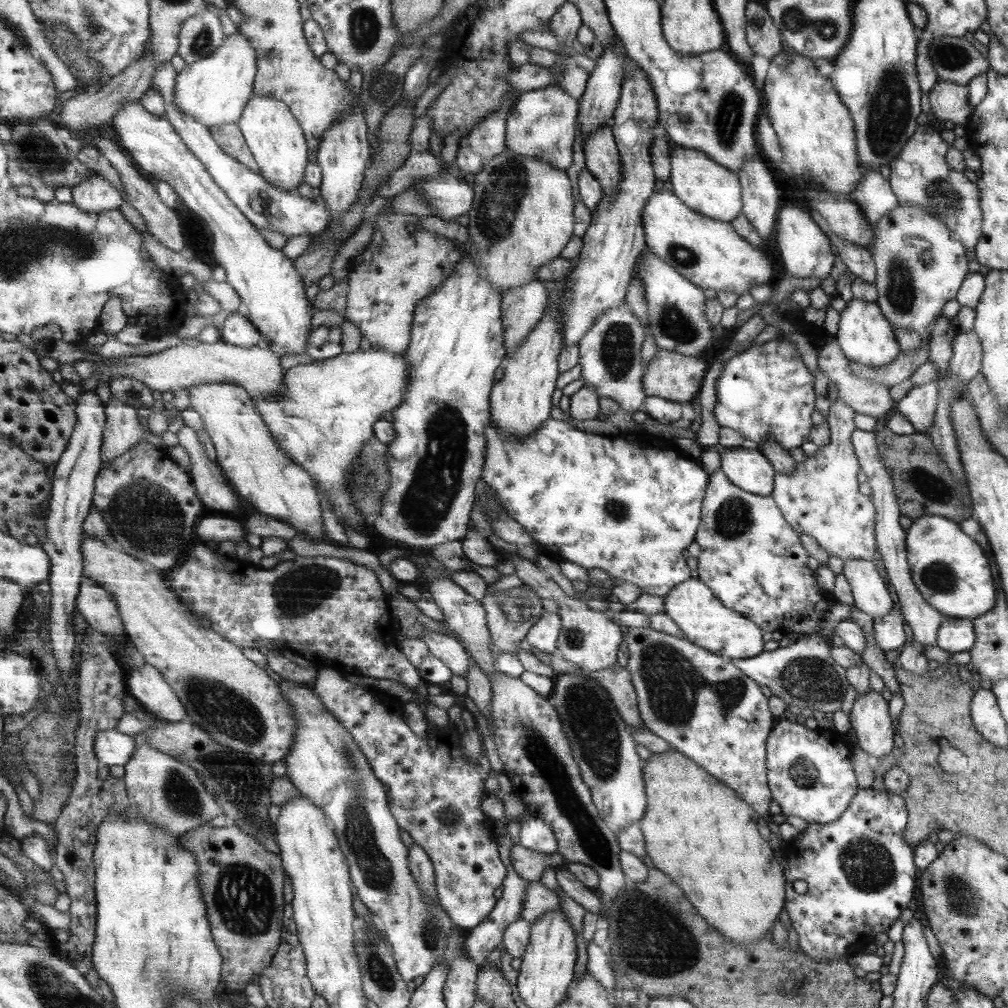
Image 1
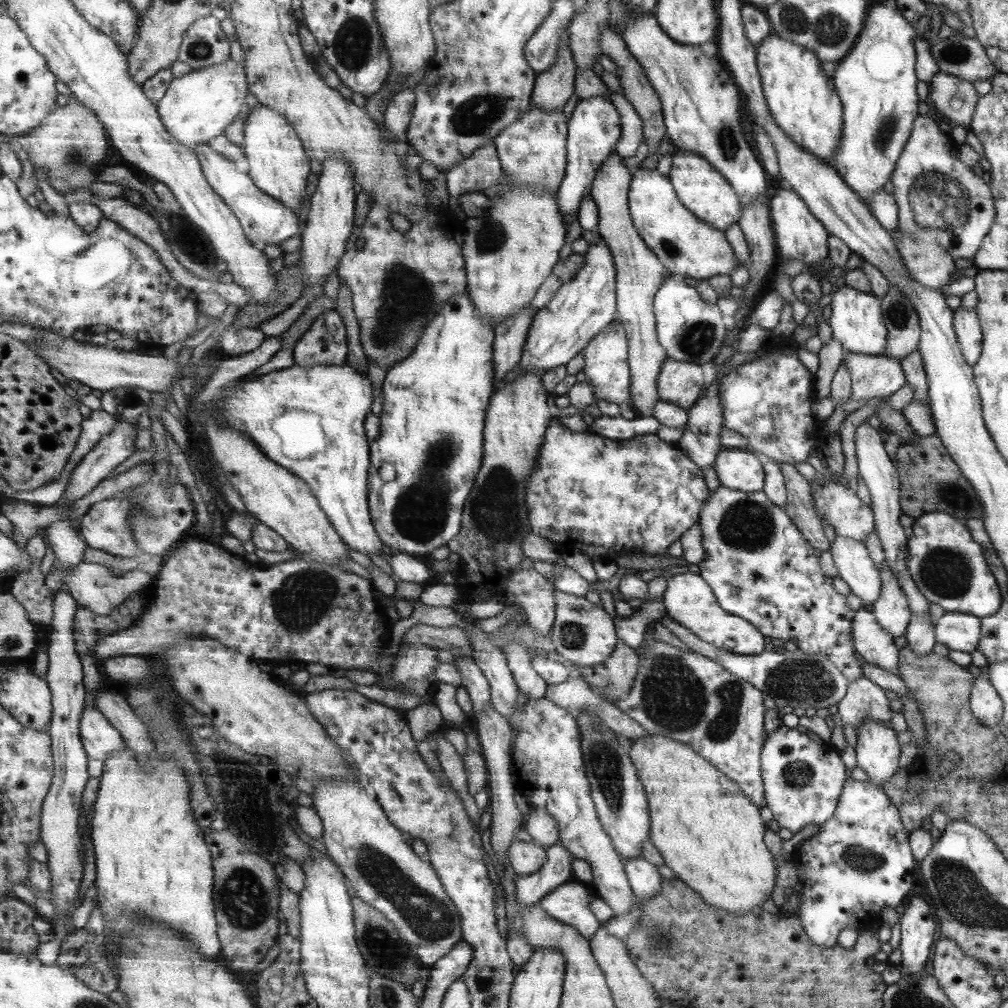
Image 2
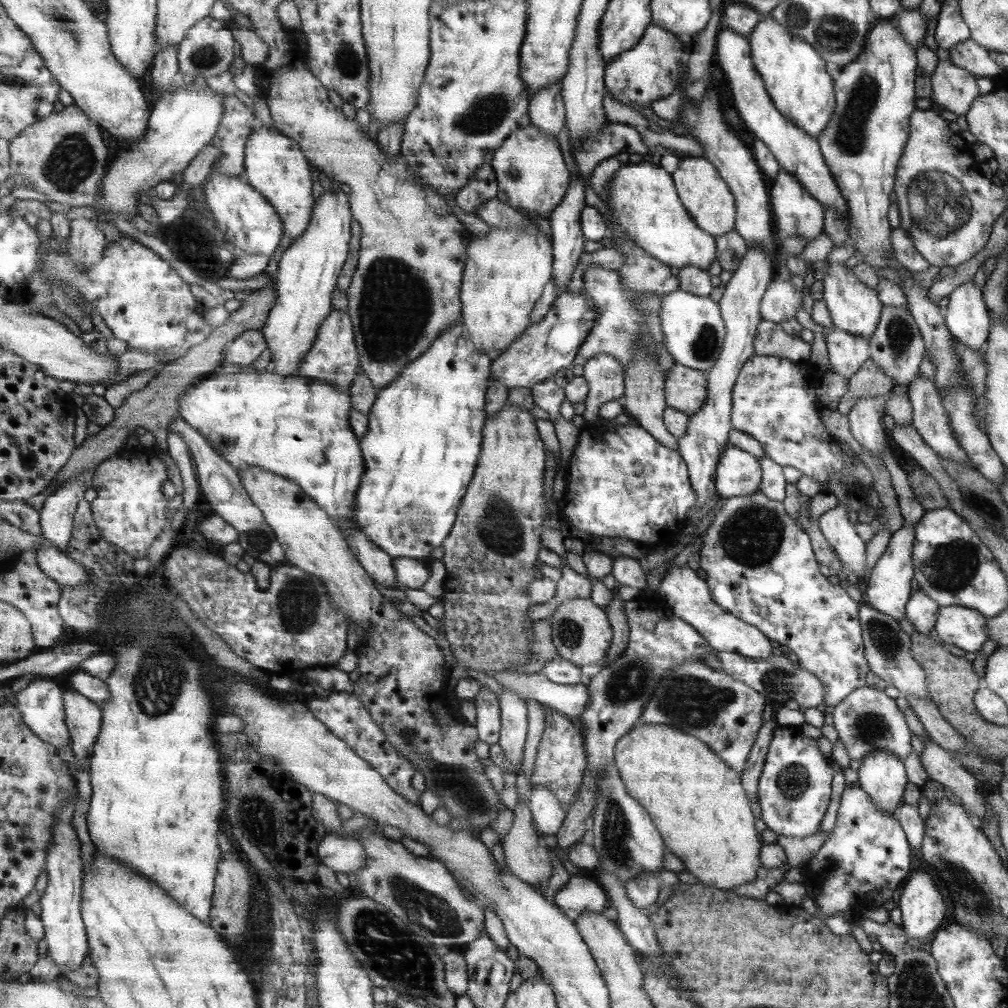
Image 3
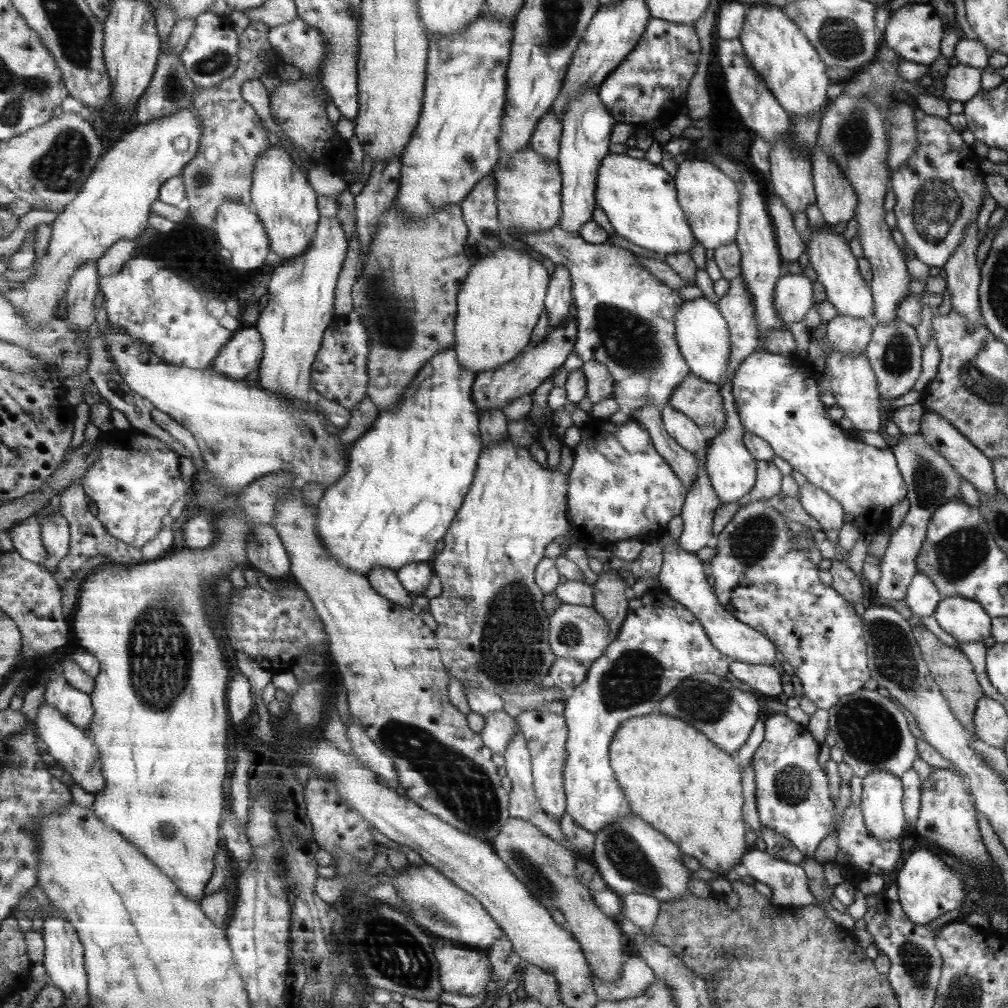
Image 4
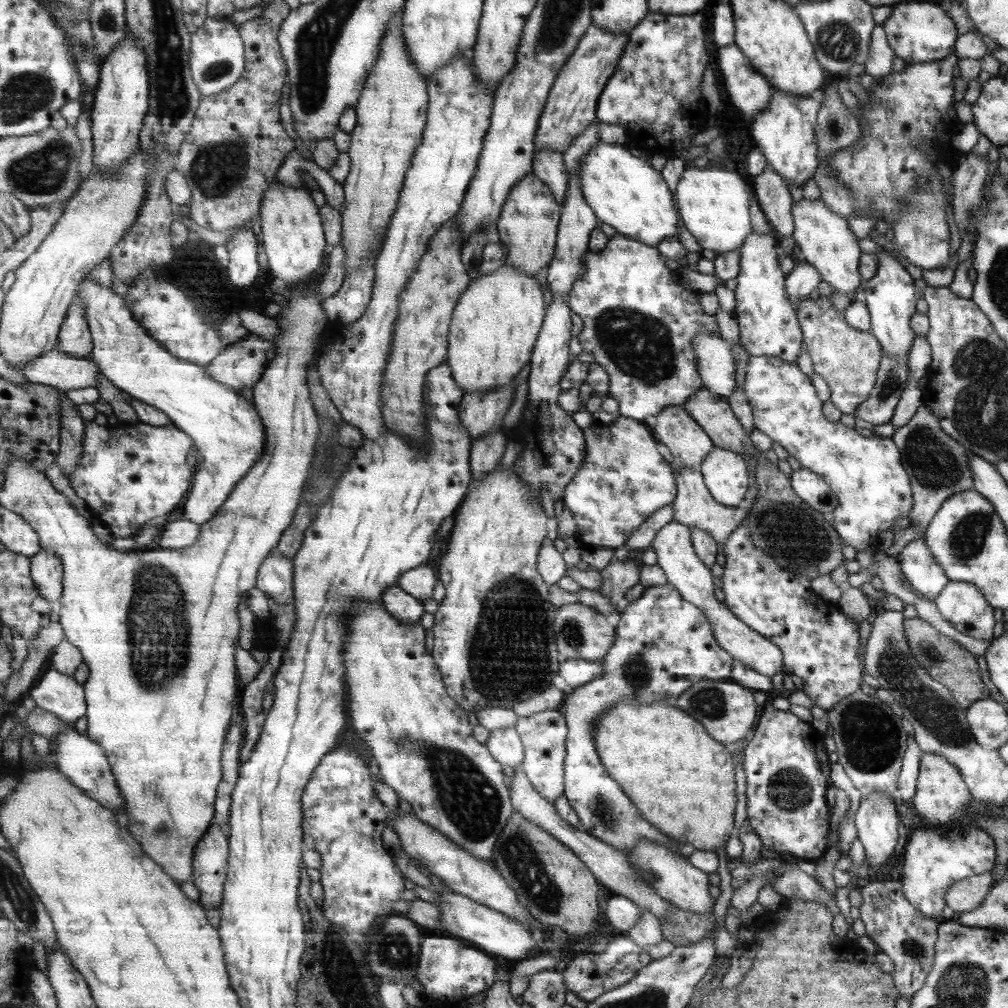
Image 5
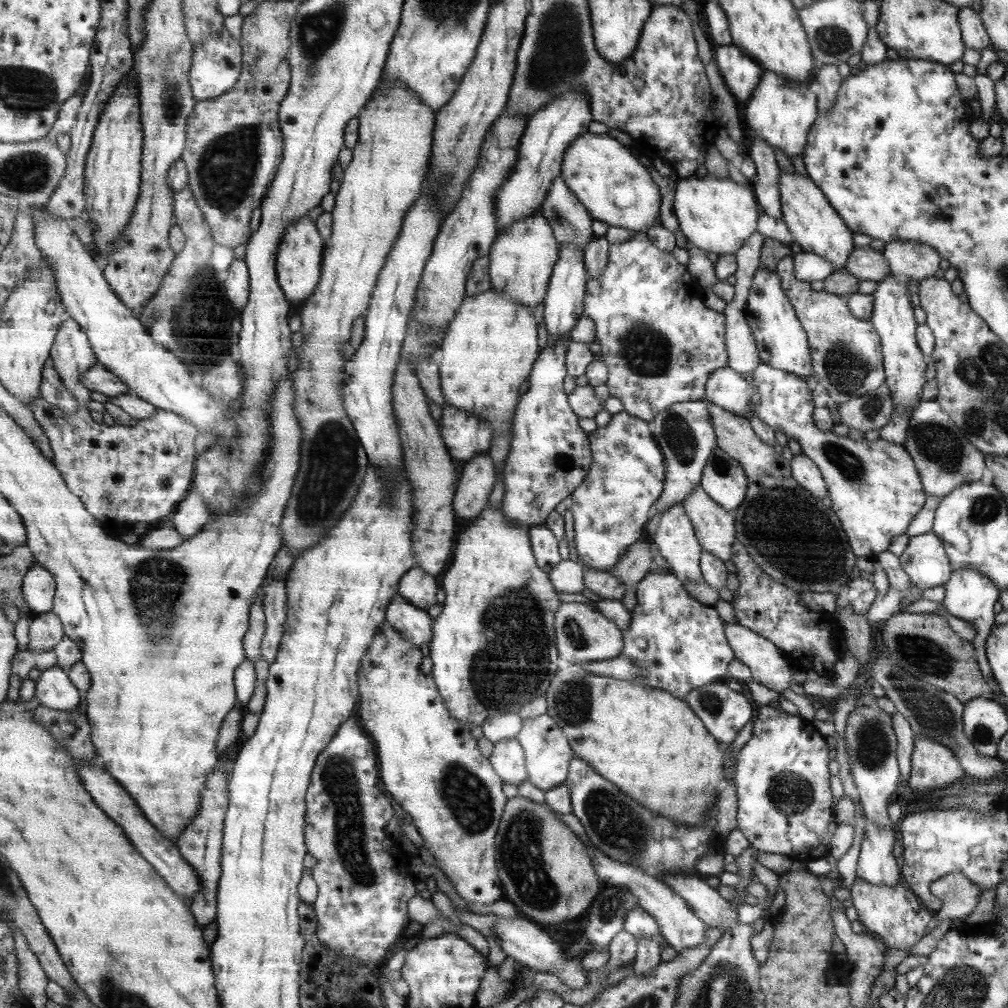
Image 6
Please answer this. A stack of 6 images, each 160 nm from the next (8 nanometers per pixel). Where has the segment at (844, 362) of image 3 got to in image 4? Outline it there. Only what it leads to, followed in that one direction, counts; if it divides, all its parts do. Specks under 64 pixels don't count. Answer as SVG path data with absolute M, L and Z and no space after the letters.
M843 315L833 317L825 328L832 349L846 355L863 353L873 330L865 319Z

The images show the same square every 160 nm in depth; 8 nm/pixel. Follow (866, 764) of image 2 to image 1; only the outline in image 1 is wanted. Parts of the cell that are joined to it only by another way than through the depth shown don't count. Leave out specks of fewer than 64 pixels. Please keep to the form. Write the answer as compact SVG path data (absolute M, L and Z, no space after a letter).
M870 689L855 697L848 714L851 730L855 733L857 748L861 748L872 763L893 748L893 724L887 712L887 702Z

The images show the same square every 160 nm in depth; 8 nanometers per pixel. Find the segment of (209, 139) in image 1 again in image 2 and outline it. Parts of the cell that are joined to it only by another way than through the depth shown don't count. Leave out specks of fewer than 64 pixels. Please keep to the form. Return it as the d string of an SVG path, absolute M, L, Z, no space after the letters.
M208 142L203 143L198 148L197 154L200 156L202 168L209 184L212 184L213 190L236 213L245 234L253 244L256 246L261 246L262 244L279 245L281 242L289 240L291 236L302 232L301 228L299 228L298 213L280 200L277 200L276 197L269 196L269 193L263 192L256 185L253 177L249 176L249 173L238 172L233 160L229 160L228 157L224 157L217 152Z

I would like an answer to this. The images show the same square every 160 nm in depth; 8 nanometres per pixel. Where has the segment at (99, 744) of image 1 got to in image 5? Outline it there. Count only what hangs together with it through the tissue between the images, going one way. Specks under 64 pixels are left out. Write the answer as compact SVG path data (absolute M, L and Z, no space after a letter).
M50 667L30 690L34 702L65 722L77 722L88 713L86 690L75 678Z

